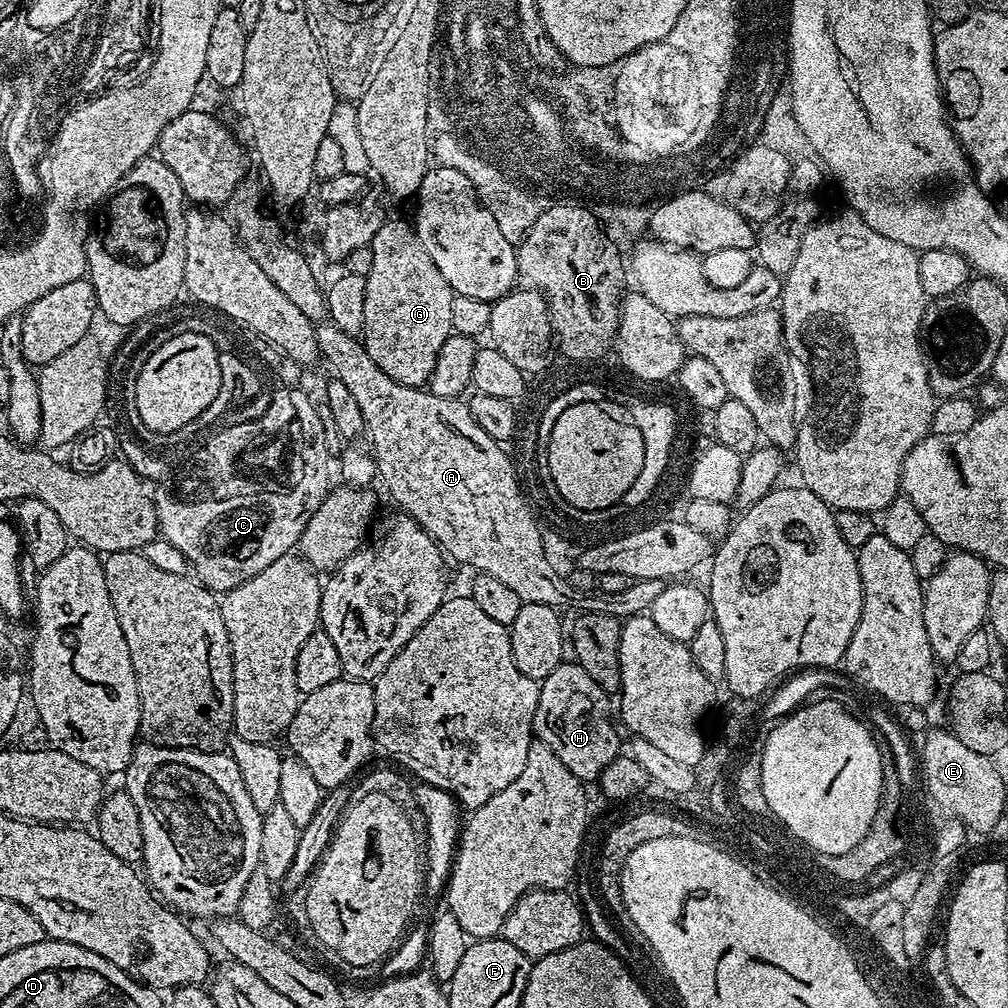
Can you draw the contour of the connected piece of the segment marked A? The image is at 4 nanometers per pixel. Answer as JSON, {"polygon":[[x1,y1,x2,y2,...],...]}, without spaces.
{"polygon":[[331,322,316,324,316,341,323,363,332,367,331,375,350,389,351,396,362,410,366,440,369,440,367,443,376,460,379,479,384,479,393,502,400,507,397,509,421,524,426,534,430,534,451,559,453,556,458,563,469,564,473,573,498,578,498,582,510,586,510,590,518,594,521,604,541,604,564,610,567,604,574,603,578,592,545,557,536,528,516,493,515,480,512,480,511,468,507,464,509,453,500,449,503,448,501,441,490,438,490,434,474,422,474,414,470,414,467,403,460,398,442,398,431,390,394,382,394,378,370,358,357,337,342,334,342,330]]}

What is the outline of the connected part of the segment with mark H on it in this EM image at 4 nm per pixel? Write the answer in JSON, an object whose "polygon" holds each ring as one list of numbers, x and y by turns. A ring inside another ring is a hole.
{"polygon":[[575,662,560,663,550,670,545,680,539,681,539,685,538,706,532,723,535,739,550,746,574,778,581,782,599,781,602,770,606,770,606,766,610,766,622,752,620,736,612,721,609,693,604,692,602,686,598,686,598,682]]}

